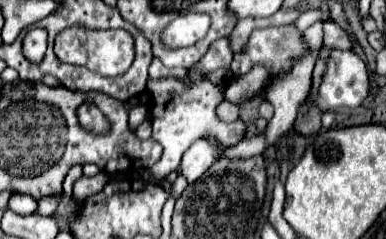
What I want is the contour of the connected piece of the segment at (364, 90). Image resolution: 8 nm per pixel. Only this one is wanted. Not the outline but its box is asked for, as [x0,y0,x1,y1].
[316,51,370,111]

